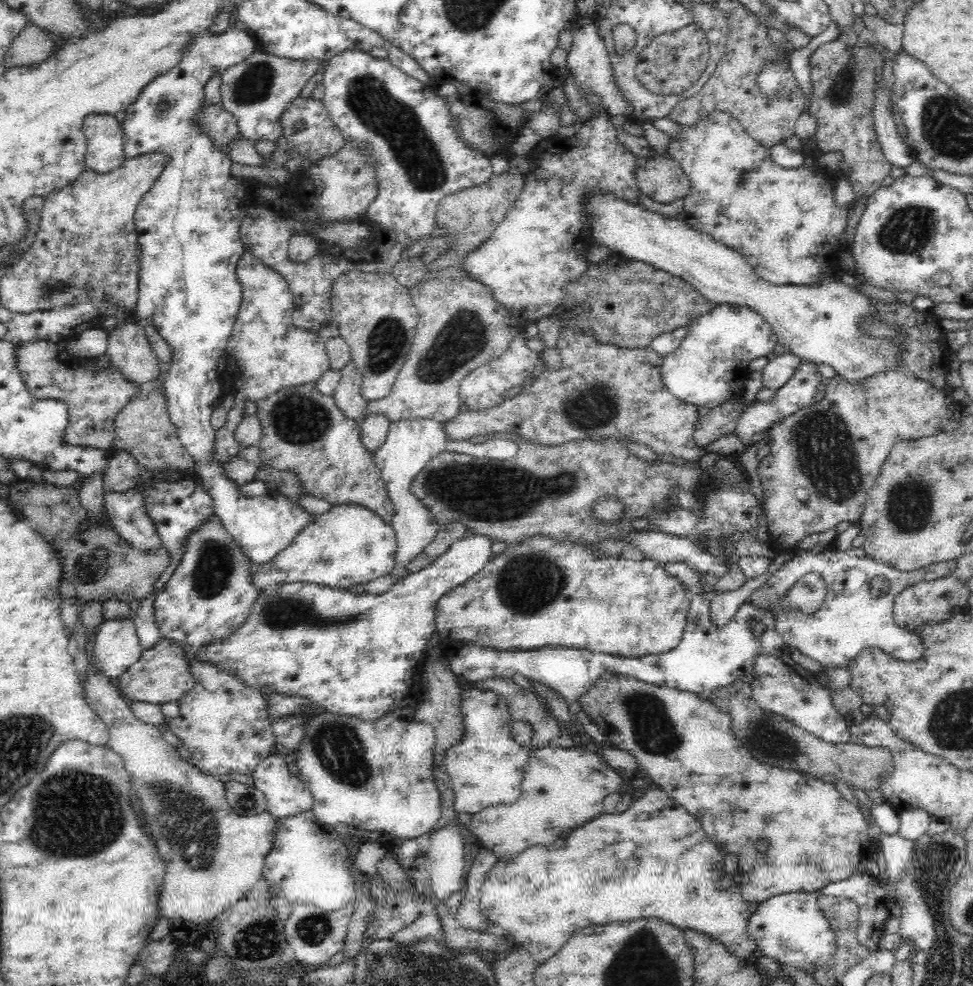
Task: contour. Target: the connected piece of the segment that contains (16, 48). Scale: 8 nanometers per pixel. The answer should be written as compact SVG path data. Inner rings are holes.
M28 24L7 50L5 67L11 69L37 65L54 52L55 42L55 38L49 32L34 24Z

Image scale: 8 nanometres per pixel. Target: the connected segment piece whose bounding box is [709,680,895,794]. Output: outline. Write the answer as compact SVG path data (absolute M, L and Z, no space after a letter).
M734 681L734 684L726 688L718 688L710 696L709 702L712 702L720 712L730 716L732 728L743 749L755 761L764 761L772 768L796 770L833 785L837 782L846 782L854 790L862 790L866 794L879 790L880 784L895 769L894 757L888 749L864 747L854 742L826 743L803 728L796 727L781 715L763 710L752 697L750 686L743 681Z

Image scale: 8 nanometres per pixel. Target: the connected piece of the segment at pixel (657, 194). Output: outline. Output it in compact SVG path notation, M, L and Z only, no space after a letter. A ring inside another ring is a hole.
M652 147L646 156L634 156L638 188L653 201L670 205L684 199L691 183L683 168L667 153L659 154Z

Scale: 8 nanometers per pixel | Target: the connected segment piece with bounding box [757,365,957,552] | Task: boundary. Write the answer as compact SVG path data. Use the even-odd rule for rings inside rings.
M898 366L898 370L886 370L885 372L876 372L873 376L864 378L862 384L850 383L836 374L834 378L825 382L824 390L825 396L812 404L808 404L804 408L800 408L794 412L794 414L788 415L778 423L775 423L767 432L765 441L769 442L769 453L759 461L757 466L757 473L762 481L762 500L763 508L765 509L765 522L767 522L767 534L768 534L768 549L772 552L794 552L796 547L804 538L814 534L815 532L826 532L826 530L833 529L836 524L840 522L848 521L851 523L857 522L861 519L864 512L867 492L873 489L875 481L880 474L882 465L889 455L891 448L898 441L918 440L926 436L932 436L942 432L946 429L949 419L954 414L953 410L957 403L953 400L950 390L940 390L936 388L931 382L918 378L914 373L909 372L906 367ZM796 490L806 490L808 492L808 499L804 502L800 502L796 498Z

